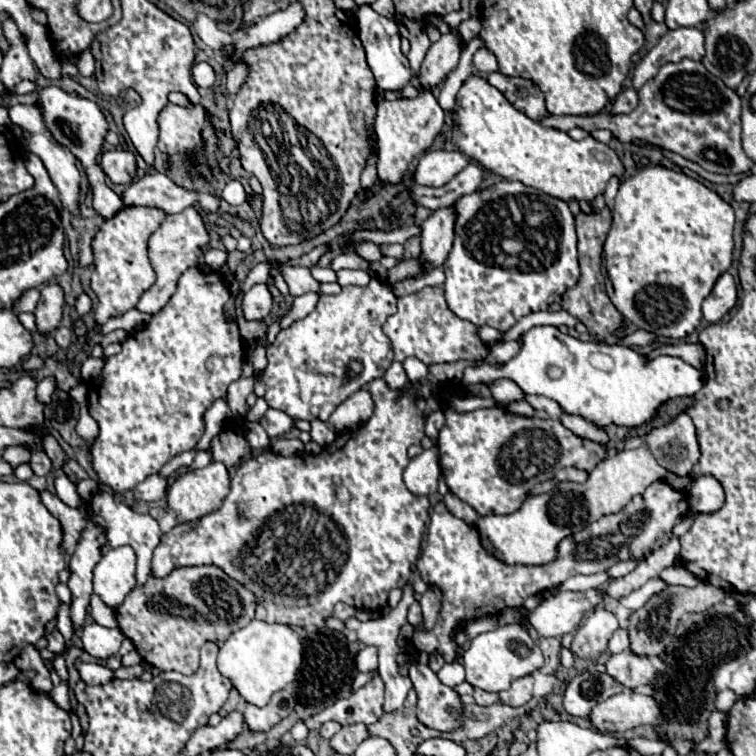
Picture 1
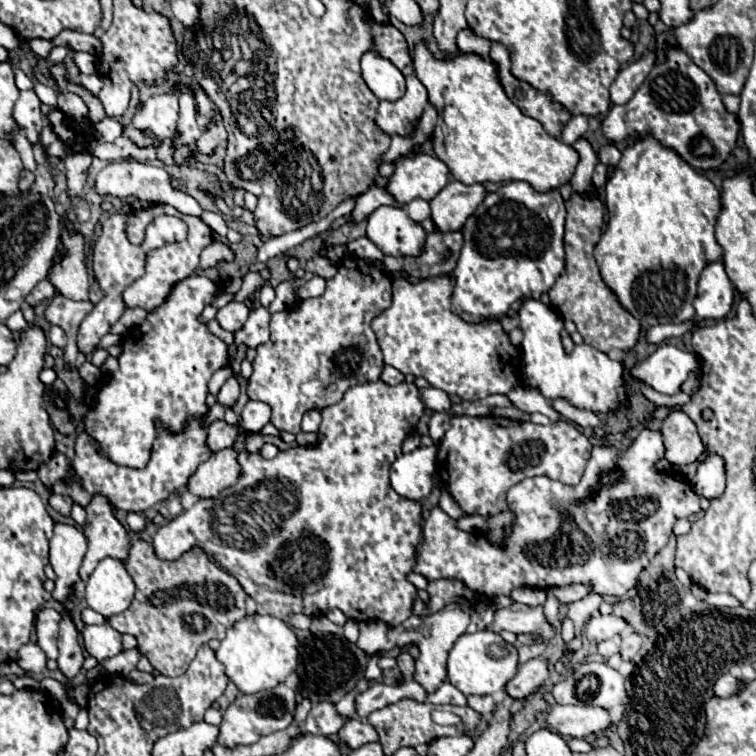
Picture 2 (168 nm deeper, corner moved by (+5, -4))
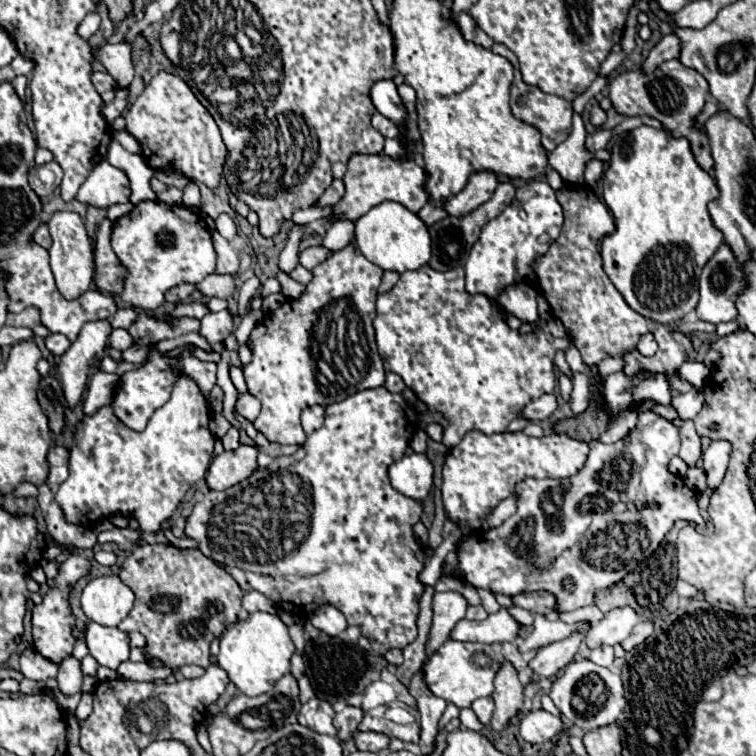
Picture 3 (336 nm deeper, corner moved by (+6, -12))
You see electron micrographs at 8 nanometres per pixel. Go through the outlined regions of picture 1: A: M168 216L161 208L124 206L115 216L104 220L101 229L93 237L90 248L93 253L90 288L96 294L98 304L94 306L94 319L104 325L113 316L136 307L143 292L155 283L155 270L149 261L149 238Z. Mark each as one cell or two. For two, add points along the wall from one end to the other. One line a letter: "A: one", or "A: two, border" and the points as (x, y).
A: one

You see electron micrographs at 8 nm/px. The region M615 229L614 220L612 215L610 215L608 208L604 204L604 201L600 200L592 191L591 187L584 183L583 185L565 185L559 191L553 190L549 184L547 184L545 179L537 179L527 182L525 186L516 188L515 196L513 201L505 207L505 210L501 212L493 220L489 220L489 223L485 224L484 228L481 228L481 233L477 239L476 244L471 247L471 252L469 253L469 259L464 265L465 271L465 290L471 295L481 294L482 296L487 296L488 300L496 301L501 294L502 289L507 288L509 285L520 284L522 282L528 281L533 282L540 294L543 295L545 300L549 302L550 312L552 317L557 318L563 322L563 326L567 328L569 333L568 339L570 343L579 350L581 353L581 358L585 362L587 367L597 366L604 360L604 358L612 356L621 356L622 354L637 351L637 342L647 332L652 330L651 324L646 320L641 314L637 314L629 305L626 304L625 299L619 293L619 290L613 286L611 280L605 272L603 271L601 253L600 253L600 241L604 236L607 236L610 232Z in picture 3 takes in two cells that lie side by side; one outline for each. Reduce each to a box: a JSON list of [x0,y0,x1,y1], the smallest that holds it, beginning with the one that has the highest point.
[[464,179,564,301],[534,183,652,367]]

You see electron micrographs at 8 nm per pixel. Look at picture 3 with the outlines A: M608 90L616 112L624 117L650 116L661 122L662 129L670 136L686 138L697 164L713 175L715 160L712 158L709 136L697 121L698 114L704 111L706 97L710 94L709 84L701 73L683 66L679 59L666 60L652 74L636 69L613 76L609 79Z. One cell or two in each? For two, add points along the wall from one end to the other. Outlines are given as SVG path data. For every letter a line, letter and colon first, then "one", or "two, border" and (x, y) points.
A: one

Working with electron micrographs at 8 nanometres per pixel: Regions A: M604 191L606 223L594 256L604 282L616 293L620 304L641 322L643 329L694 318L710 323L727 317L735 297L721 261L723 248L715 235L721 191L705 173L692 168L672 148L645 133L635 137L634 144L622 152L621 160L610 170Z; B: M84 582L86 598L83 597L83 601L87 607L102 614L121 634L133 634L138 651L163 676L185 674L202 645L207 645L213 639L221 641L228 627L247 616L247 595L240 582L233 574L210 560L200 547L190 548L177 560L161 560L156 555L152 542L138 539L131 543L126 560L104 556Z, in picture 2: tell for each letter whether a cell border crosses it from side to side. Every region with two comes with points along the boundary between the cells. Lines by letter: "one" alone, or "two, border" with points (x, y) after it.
A: two, border (720, 260), (710, 261), (699, 274), (696, 294), (692, 300), (697, 317)
B: two, border (123, 561), (125, 570), (133, 581), (133, 598), (122, 611), (111, 615), (107, 619)

